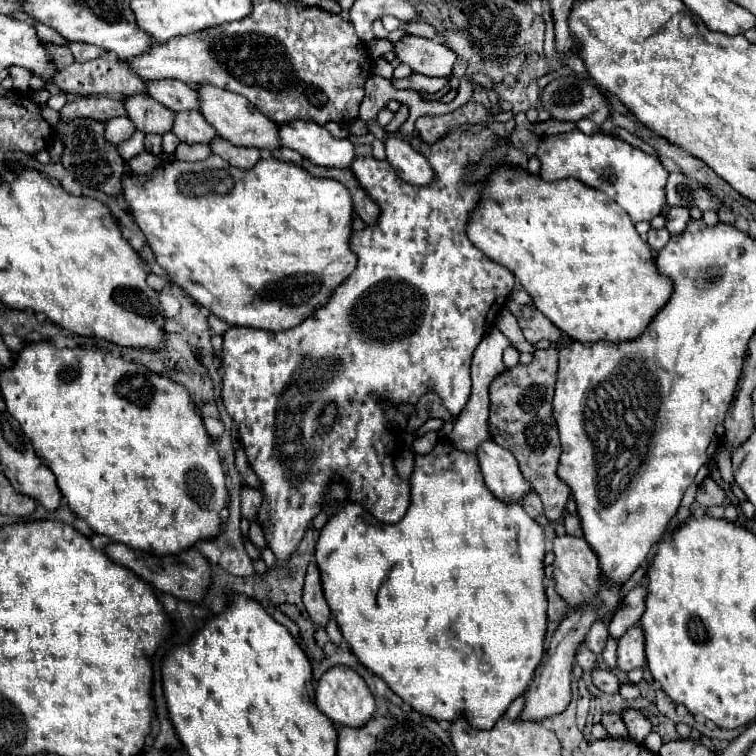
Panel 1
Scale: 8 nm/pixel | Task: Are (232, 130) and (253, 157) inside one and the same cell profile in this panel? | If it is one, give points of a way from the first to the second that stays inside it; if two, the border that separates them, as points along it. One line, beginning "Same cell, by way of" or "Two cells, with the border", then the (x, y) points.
Two cells, with the border (218, 136), (222, 139), (227, 139), (232, 145), (260, 150)

